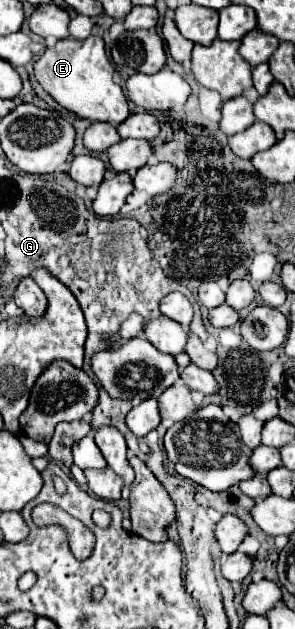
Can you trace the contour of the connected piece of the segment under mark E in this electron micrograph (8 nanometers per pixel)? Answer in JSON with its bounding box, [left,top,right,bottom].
[35,36,129,126]

